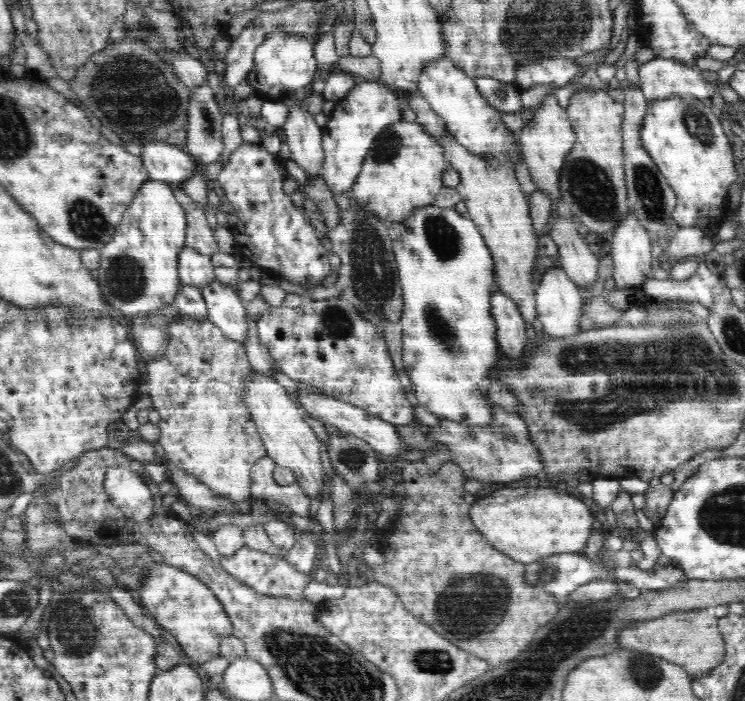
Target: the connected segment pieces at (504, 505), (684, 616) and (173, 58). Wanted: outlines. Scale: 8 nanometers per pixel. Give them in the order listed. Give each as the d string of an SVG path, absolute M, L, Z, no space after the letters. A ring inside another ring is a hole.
M550 488L498 490L469 507L474 528L511 560L525 566L556 554L581 553L601 520L592 516L580 499Z
M712 609L671 613L667 616L631 625L618 634L618 644L625 650L647 652L684 667L691 676L708 674L725 655L725 642Z
M157 48L157 53L164 63L170 65L172 73L180 79L186 87L198 88L202 84L208 84L208 73L204 64L192 51L173 51L170 49Z

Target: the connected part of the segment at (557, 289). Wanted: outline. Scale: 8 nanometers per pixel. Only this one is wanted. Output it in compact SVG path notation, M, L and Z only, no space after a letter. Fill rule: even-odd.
M561 266L549 268L535 288L537 318L542 322L545 337L562 340L576 338L580 332L579 322L583 315L581 308L586 298L584 290L568 277Z

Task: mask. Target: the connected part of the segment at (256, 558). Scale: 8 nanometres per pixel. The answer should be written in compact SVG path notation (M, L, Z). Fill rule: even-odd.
M244 546L232 556L220 556L220 564L224 571L234 576L239 582L250 586L256 593L274 598L305 600L305 588L314 579L310 574L299 572L291 564L278 555L268 555Z

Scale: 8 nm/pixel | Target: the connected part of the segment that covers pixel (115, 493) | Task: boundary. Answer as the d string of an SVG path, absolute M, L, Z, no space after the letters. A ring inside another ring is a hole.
M108 469L104 477L110 502L132 522L148 522L154 514L154 499L142 475L132 469Z

